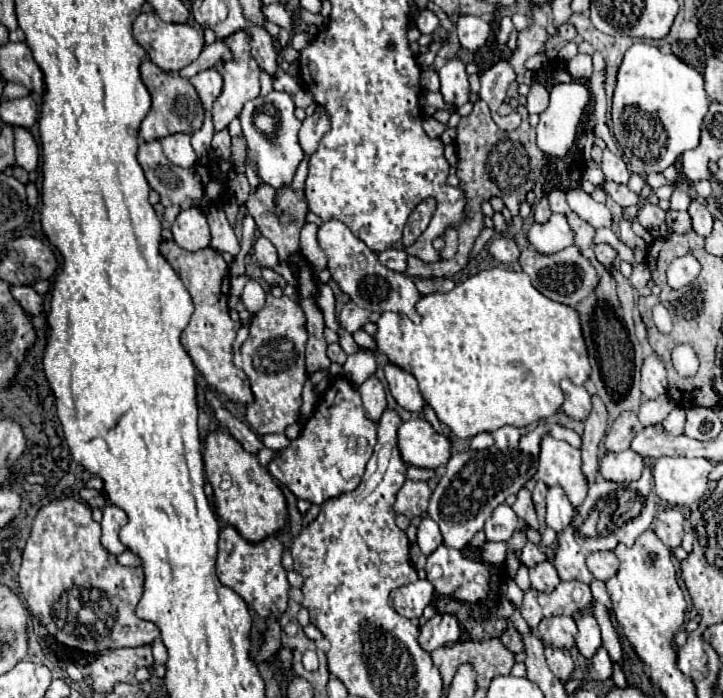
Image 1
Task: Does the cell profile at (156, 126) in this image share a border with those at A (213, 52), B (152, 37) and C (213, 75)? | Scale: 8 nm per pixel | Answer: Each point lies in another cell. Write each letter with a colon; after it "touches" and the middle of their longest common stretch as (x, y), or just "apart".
A: touches (182, 76)
B: touches (160, 67)
C: touches (198, 96)

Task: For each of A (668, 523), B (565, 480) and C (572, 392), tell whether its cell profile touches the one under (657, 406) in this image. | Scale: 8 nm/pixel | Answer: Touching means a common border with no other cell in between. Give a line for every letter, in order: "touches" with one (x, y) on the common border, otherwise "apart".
A: apart
B: apart
C: apart

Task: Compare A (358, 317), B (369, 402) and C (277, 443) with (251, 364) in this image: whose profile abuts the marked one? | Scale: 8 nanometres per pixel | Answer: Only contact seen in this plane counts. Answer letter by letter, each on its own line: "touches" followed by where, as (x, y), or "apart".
A: apart
B: apart
C: touches (273, 433)

